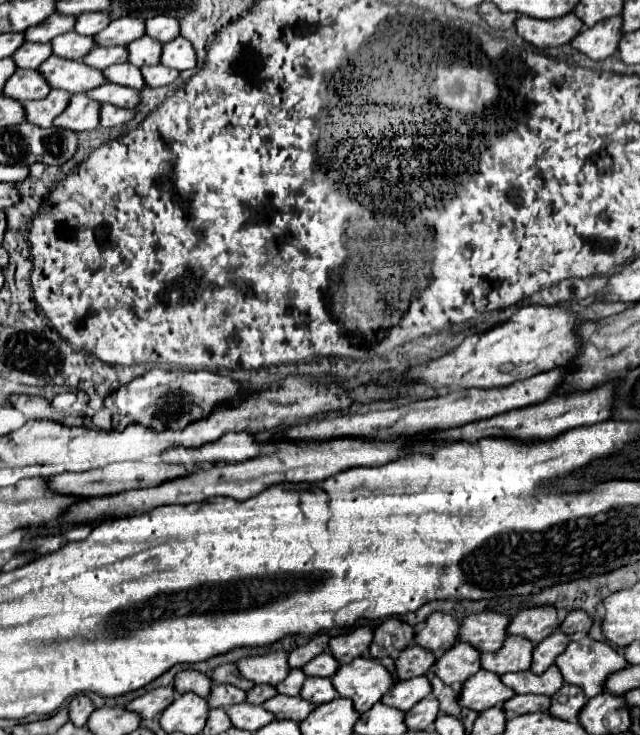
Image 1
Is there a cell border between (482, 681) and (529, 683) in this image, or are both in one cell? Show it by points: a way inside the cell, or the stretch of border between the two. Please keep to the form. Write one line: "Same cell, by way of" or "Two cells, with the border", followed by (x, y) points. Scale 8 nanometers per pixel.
Two cells, with the border (500, 677), (501, 682), (506, 687), (509, 687), (510, 691), (514, 692), (514, 695)

